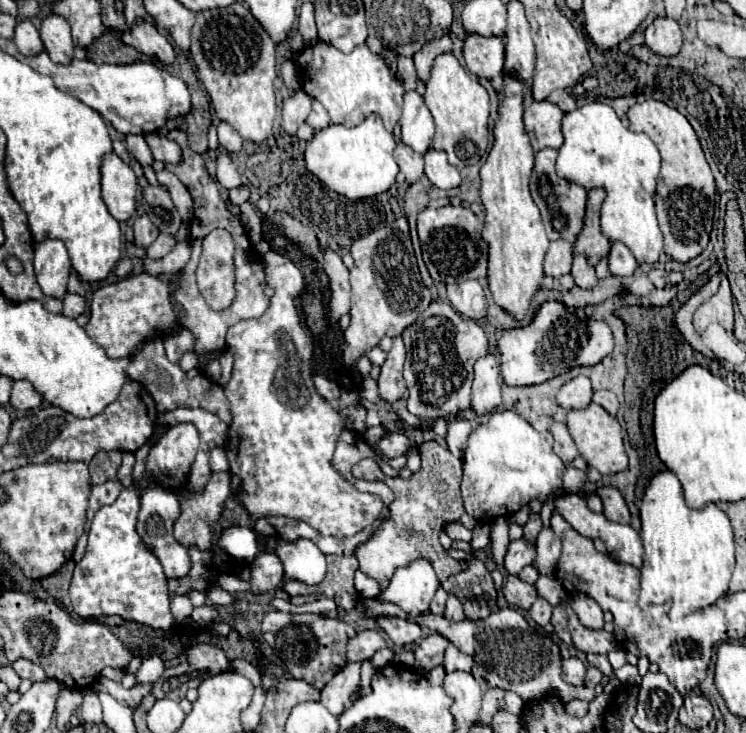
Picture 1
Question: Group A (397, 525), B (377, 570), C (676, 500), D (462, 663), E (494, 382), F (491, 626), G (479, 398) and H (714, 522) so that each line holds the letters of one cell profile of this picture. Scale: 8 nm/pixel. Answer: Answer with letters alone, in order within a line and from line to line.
A B
C H
D
E G
F

